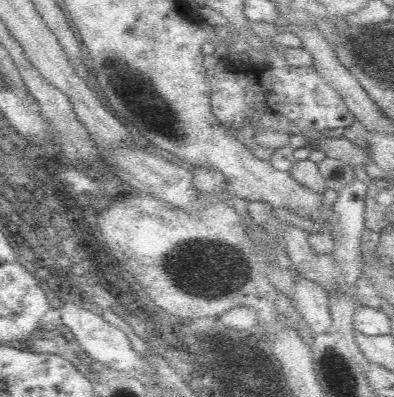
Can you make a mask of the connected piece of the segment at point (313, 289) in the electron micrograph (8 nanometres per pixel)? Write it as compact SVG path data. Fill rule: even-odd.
M296 274L294 278L294 292L290 296L289 303L300 311L308 326L318 336L330 330L329 294L328 291L320 288L315 282Z

